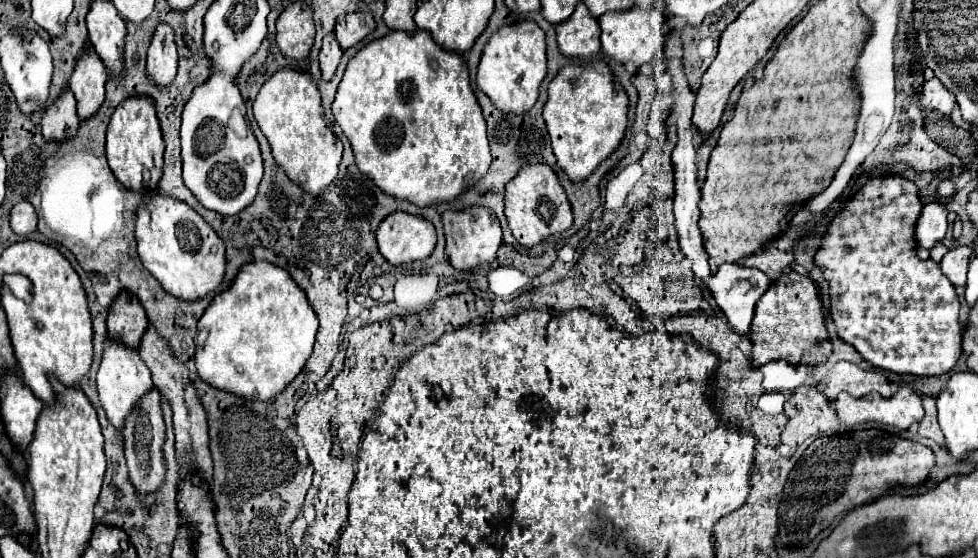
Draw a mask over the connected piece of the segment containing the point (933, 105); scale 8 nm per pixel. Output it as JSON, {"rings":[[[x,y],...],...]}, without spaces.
{"rings":[[[936,77],[930,79],[930,81],[926,81],[921,92],[915,93],[914,97],[912,95],[904,101],[903,108],[905,111],[913,104],[913,100],[922,109],[926,109],[926,111],[940,111],[944,115],[950,115],[952,109],[956,107],[954,95]]]}

